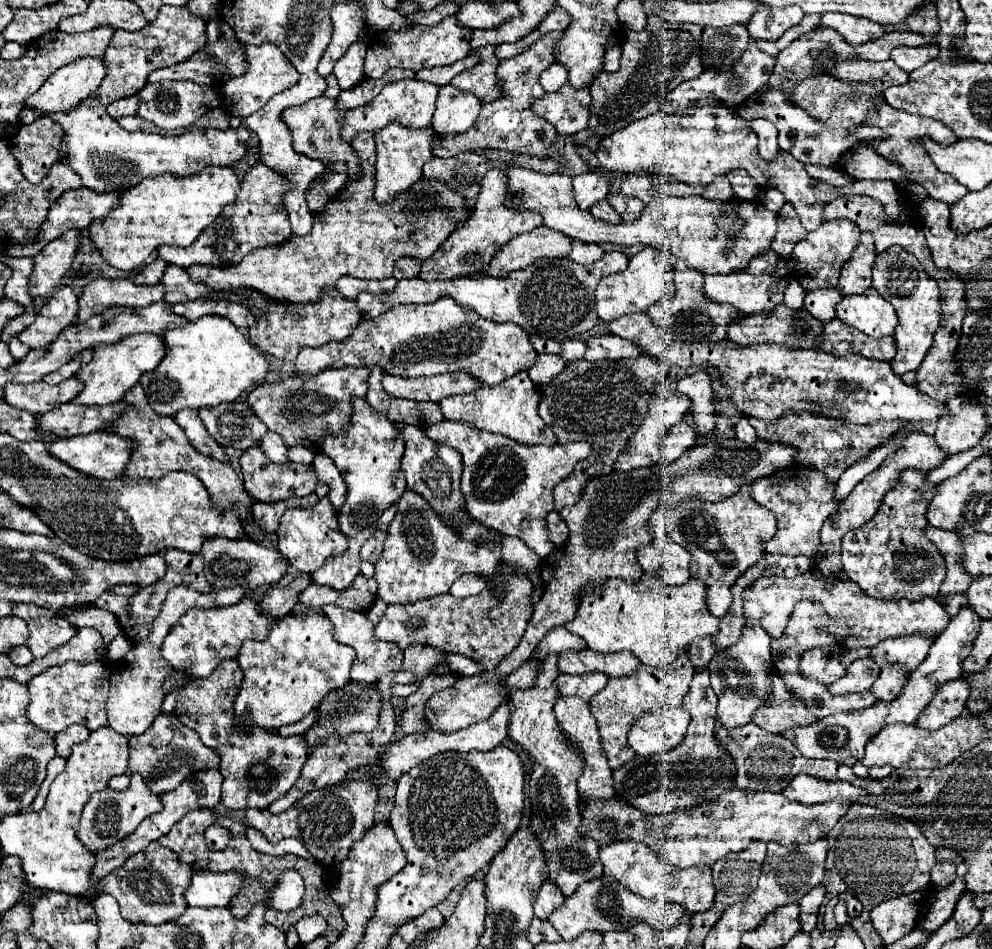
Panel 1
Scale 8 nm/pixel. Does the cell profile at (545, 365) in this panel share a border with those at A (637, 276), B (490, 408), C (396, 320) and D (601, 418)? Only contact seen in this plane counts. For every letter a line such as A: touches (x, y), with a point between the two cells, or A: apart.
A: apart
B: touches (530, 379)
C: touches (534, 362)
D: touches (554, 377)

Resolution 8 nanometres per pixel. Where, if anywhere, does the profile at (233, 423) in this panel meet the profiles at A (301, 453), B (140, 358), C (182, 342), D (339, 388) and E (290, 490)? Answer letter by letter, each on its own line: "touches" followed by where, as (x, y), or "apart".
A: apart
B: apart
C: touches (218, 404)
D: touches (256, 415)
E: touches (250, 447)

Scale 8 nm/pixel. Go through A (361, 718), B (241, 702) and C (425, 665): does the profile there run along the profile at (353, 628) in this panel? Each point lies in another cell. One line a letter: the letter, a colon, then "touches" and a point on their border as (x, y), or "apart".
A: touches (363, 681)
B: touches (340, 642)
C: touches (402, 658)

